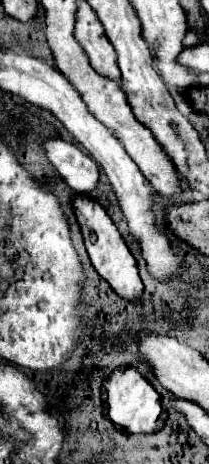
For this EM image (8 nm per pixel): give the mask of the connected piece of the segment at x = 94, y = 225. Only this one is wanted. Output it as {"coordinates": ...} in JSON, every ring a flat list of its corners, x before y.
{"coordinates":[[77,196,75,202,75,214,77,214,77,222,81,226,83,238,85,238,85,246,91,258,91,264,95,266,95,270,101,274,101,278,105,278,111,288,127,302,139,302,141,294,143,294,143,282,139,278,139,270,137,270,137,262,133,258,133,254,129,252,127,244,123,242,123,236,119,234,119,230,115,228,115,224,111,222,111,218,107,216,105,208,87,198,87,196]]}

